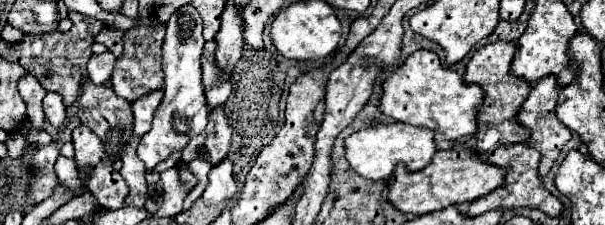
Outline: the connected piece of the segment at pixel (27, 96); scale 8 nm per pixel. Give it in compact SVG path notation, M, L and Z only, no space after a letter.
M26 74L24 78L20 78L18 90L20 90L22 100L26 102L26 108L28 108L28 120L30 120L36 128L42 128L42 124L44 124L42 98L44 98L46 90L40 86L40 82L38 82L32 74Z

